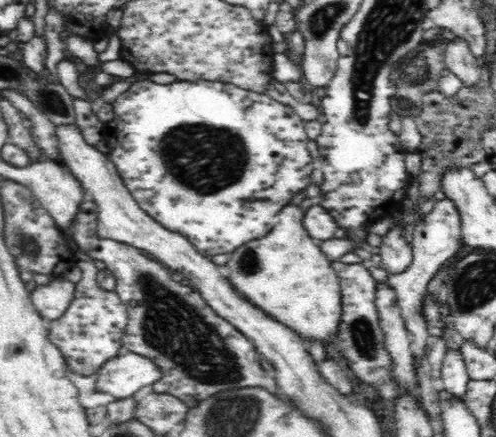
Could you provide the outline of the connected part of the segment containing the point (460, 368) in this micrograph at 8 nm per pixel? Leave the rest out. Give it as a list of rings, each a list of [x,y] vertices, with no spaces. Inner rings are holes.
[[[460,347],[446,348],[446,359],[443,362],[443,384],[445,390],[453,397],[465,396],[465,392],[469,383],[469,374],[467,364]]]

